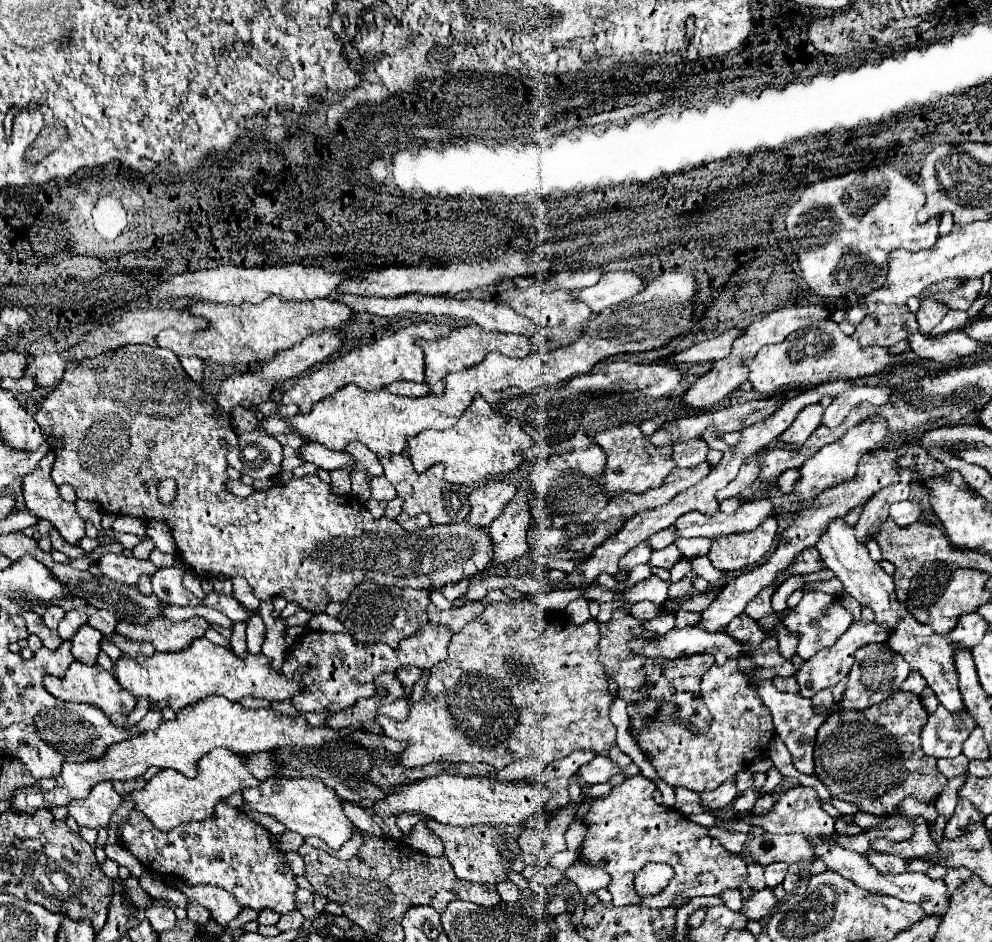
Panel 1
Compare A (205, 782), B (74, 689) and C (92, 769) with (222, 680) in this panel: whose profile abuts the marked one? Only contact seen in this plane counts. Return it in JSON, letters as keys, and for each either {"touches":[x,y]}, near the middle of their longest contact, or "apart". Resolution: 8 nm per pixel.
{"A":"apart","B":{"touches":[123,687]},"C":{"touches":[206,698]}}

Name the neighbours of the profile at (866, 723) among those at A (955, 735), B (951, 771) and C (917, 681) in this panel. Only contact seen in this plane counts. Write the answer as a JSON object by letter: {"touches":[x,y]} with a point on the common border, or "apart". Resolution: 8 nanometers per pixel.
{"A":{"touches":[920,742]},"B":{"touches":[938,769]},"C":{"touches":[910,692]}}

